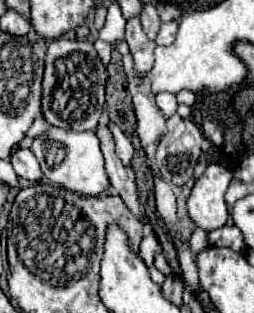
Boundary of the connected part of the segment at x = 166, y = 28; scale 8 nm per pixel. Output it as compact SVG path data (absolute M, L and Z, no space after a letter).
M177 21L161 23L161 29L159 29L159 35L157 35L155 43L157 45L171 45L175 41L175 35L177 35Z

